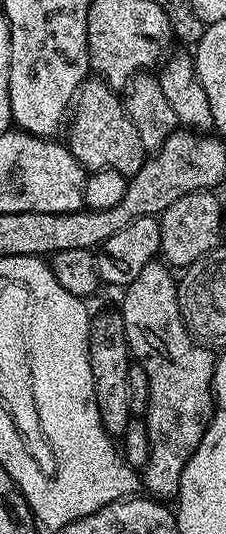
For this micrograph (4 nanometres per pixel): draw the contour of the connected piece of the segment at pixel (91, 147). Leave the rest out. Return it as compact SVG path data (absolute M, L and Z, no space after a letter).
M100 79L86 80L76 98L67 125L68 133L67 147L73 153L73 158L86 170L110 169L119 171L128 179L134 177L147 160L147 151L143 143L139 143L139 131L135 131L122 98Z

